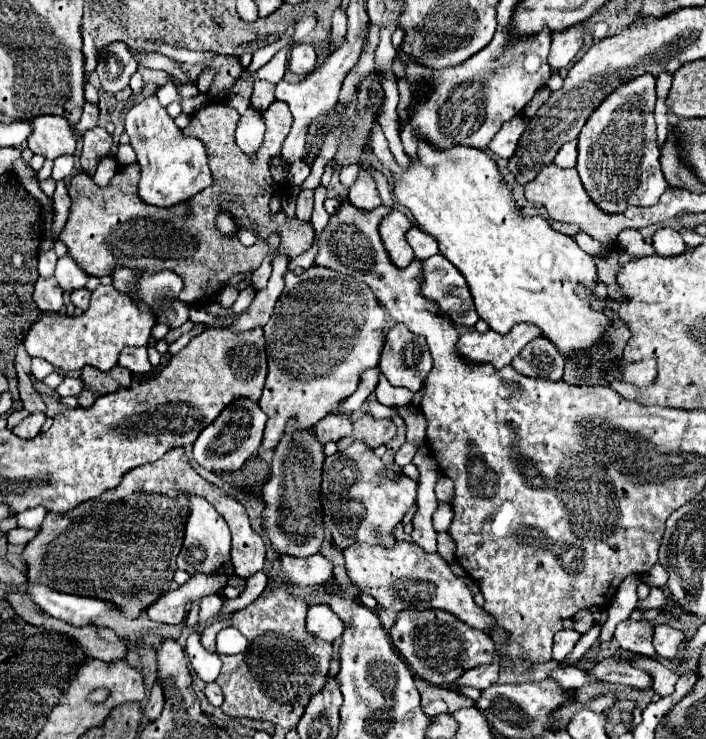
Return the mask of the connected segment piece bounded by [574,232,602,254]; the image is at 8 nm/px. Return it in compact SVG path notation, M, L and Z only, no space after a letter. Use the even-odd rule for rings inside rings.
M580 232L580 234L576 234L576 244L586 252L586 254L598 254L598 250L600 250L600 242L596 242L594 238L590 238L588 234L584 234L584 232Z

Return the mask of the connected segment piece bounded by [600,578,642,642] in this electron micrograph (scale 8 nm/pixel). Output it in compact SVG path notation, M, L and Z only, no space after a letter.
M642 578L640 580L624 580L624 584L620 584L620 588L618 588L610 608L608 608L608 620L606 620L606 624L604 624L602 632L600 632L600 642L608 642L612 638L612 634L614 634L616 624L626 620L632 614L632 610L638 604L636 586L640 582L642 582Z

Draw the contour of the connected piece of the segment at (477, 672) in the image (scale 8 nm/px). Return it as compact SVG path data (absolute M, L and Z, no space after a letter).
M490 664L490 666L480 666L480 668L472 668L468 672L464 672L456 682L454 682L454 688L462 688L462 686L472 686L472 688L480 688L480 690L486 690L490 688L496 678L498 678L498 670L500 670L500 664Z

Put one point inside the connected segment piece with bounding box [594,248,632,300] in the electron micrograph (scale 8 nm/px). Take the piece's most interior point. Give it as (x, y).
(608, 267)

